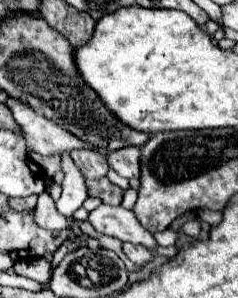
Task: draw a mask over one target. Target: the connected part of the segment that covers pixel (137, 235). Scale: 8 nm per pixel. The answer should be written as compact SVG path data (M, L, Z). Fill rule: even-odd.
M100 205L98 209L94 209L88 217L88 221L92 223L92 227L98 233L110 235L110 237L118 237L120 241L130 241L130 243L138 243L144 247L154 247L156 241L152 237L152 233L148 233L136 219L136 215L128 209L124 209L122 205Z

